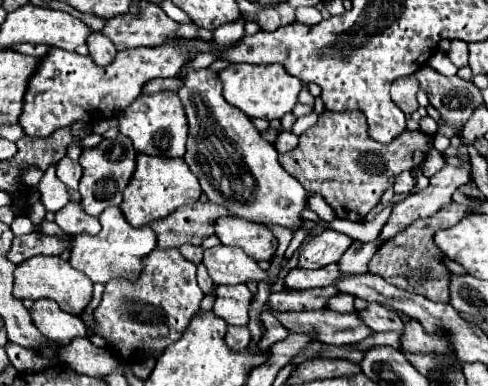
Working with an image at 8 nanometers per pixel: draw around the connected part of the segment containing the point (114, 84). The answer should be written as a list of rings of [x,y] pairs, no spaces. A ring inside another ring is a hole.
[[[168,39],[158,47],[134,47],[120,51],[108,67],[98,67],[90,57],[78,53],[66,53],[64,49],[50,49],[38,59],[38,67],[28,83],[20,125],[26,135],[48,137],[60,127],[68,127],[74,121],[98,121],[98,117],[112,117],[126,109],[138,95],[146,81],[154,77],[174,77],[178,69],[190,59],[190,55],[218,51],[214,41],[186,41]]]

